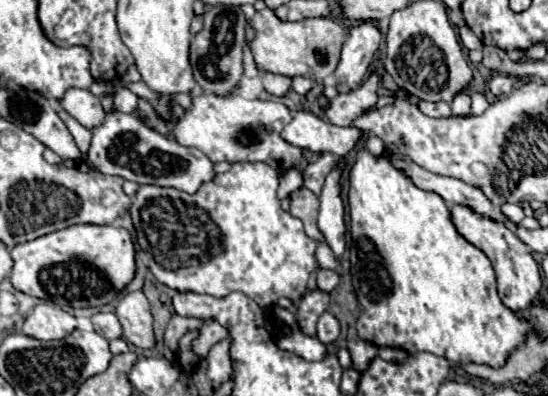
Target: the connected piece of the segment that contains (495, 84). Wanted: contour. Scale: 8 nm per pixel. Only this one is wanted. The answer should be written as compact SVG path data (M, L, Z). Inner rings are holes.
M496 73L496 75L492 75L488 87L490 87L490 91L492 91L496 97L502 97L502 95L508 95L508 93L514 89L514 79L508 77L508 75Z

